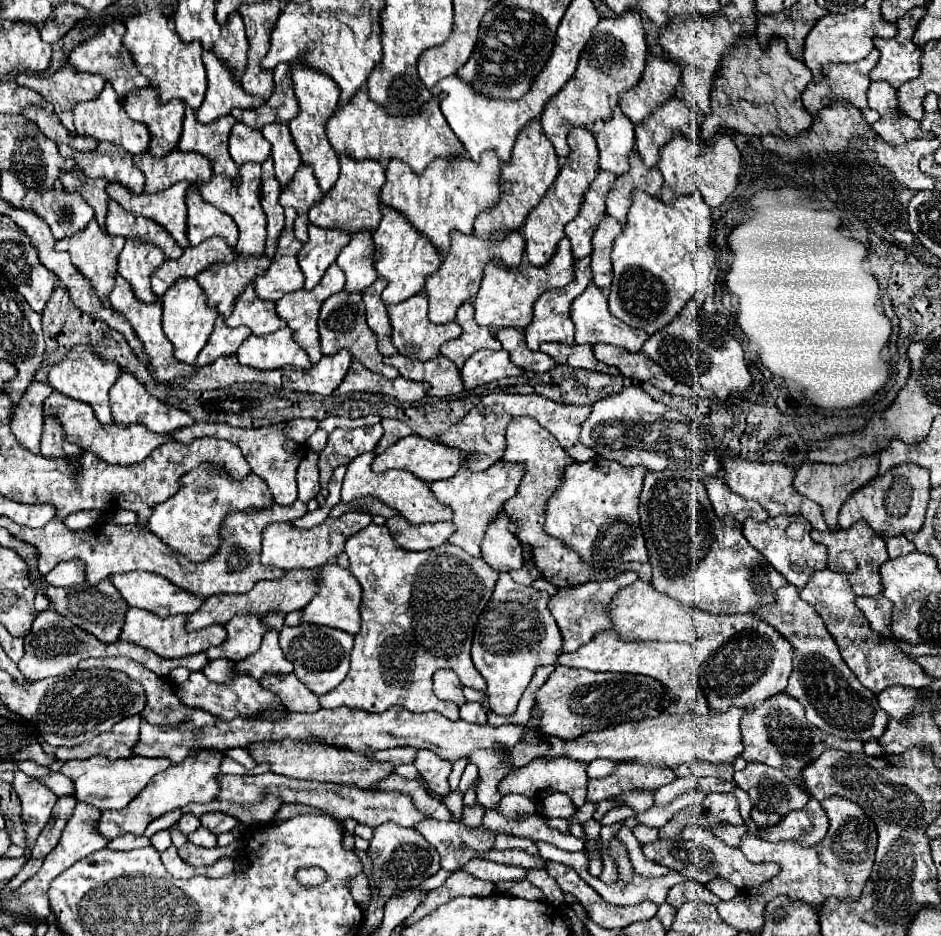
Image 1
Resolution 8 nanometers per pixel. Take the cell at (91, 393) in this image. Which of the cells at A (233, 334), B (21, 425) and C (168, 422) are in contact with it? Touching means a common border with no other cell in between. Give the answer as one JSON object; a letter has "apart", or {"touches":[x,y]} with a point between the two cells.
{"A":"apart","B":{"touches":[50,384]},"C":{"touches":[108,396]}}

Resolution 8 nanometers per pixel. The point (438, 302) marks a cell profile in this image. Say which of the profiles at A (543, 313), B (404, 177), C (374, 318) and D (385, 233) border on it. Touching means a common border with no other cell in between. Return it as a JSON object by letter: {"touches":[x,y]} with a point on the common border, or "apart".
{"A":"apart","B":{"touches":[450,239]},"C":"apart","D":{"touches":[433,273]}}

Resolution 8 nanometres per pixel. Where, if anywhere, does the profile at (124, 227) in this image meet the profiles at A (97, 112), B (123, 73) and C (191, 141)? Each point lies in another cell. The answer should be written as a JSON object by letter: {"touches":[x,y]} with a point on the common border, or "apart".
{"A":"apart","B":"apart","C":"apart"}

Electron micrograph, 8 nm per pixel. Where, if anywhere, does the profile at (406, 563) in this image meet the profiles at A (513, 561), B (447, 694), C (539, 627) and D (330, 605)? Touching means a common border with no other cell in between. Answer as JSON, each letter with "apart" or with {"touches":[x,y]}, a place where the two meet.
{"A":{"touches":[489,565]},"B":{"touches":[436,694]},"C":{"touches":[473,637]},"D":{"touches":[361,599]}}

